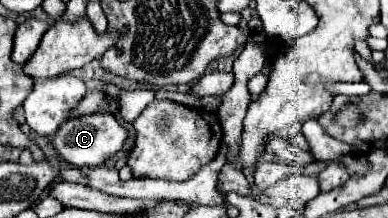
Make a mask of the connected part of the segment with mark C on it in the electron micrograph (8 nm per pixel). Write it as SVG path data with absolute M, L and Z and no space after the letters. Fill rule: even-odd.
M97 113L91 117L81 117L81 119L71 119L65 121L59 131L53 135L51 143L55 147L55 151L73 167L97 167L103 165L107 159L111 159L115 153L119 153L125 145L125 141L129 139L129 131L125 129L123 123L117 121L115 115L111 113Z

